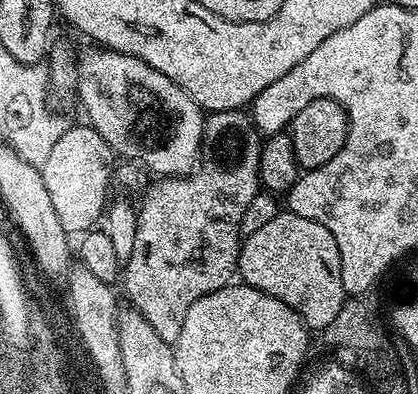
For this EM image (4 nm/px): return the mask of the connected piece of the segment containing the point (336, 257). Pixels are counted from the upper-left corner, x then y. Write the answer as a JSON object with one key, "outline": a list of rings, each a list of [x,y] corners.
{"outline":[[[279,212],[268,224],[241,239],[237,273],[240,278],[242,274],[241,281],[245,285],[268,296],[276,296],[276,300],[288,304],[288,308],[296,311],[314,332],[320,332],[328,324],[332,324],[332,320],[348,299],[340,276],[340,248],[336,248],[332,232],[328,232],[328,228],[324,228],[324,224],[316,220],[308,220],[291,212]]]}

